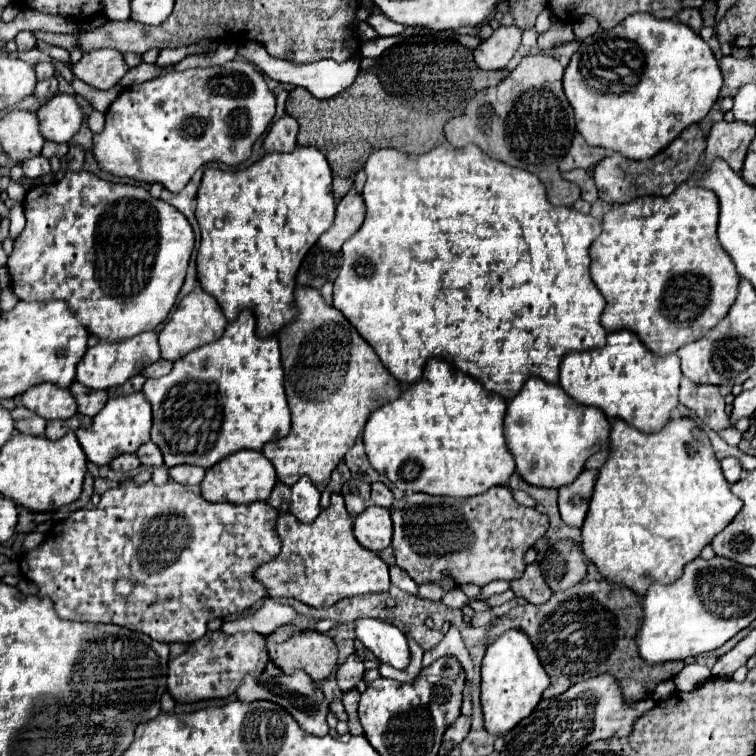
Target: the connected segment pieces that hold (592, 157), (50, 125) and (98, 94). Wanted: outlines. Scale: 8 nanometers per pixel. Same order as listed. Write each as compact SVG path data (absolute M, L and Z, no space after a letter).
M575 134L573 138L573 144L567 152L567 156L561 160L561 172L565 170L573 170L573 168L583 168L583 170L591 170L595 168L595 164L599 160L603 160L607 156L607 150L603 148L593 148L593 146L587 146L587 142L583 140L581 134Z
M57 94L37 110L37 118L41 136L45 140L63 144L77 134L83 122L83 112L75 102L75 96Z
M75 77L71 86L76 95L85 98L99 112L105 112L111 106L111 102L119 96L119 92L123 90L121 86L115 86L115 88L109 88L109 90L97 90L97 88L91 88L91 86L87 86L85 82Z

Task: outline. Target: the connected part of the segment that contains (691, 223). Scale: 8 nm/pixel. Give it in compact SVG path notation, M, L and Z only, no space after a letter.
M681 184L679 188L675 188L673 194L669 194L667 198L659 198L659 196L643 196L637 200L631 200L629 204L615 204L605 216L603 216L603 232L599 234L599 238L591 244L589 248L589 256L591 256L591 278L595 282L595 286L599 288L599 292L603 294L603 298L607 300L607 306L601 314L601 324L607 332L615 332L615 330L631 330L639 336L639 340L645 344L645 348L649 348L649 352L659 354L659 356L667 356L677 352L681 346L699 340L701 336L705 336L705 332L709 332L713 326L717 326L725 314L729 312L731 304L737 298L737 288L739 288L739 274L735 272L731 258L727 256L727 252L723 250L723 246L717 240L717 222L719 222L719 202L715 192L705 190L701 186L689 186L689 184Z

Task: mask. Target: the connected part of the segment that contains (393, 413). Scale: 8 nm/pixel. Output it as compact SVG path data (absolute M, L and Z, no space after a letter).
M429 358L419 382L369 416L363 430L365 454L369 464L403 492L477 496L491 486L503 486L515 472L503 436L505 408L501 396L481 388L469 374L441 358Z

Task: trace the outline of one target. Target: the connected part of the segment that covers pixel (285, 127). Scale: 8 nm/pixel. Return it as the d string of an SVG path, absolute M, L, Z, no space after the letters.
M283 116L281 120L277 120L269 134L265 136L263 148L265 152L293 152L297 146L297 132L299 132L299 124L295 118L291 116Z

